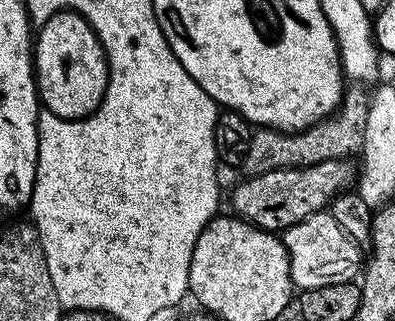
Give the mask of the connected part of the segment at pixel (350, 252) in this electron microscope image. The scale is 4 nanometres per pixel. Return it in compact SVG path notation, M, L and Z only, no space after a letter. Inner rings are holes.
M329 211L314 213L309 215L309 219L301 219L301 223L293 223L293 227L282 230L281 238L288 251L291 283L296 290L355 281L360 272L361 249L347 236Z

